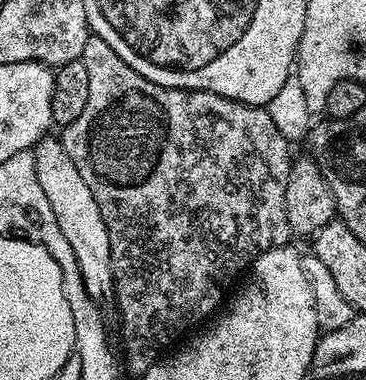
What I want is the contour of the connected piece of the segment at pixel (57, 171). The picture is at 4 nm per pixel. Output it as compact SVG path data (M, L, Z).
M57 135L43 136L32 151L36 162L36 182L40 182L44 195L48 197L48 206L52 206L52 214L56 214L56 226L60 226L60 234L64 234L72 250L74 267L84 282L84 290L95 302L109 301L114 295L112 246L108 242L108 226L104 226L92 190L88 190L84 178L80 178L80 170L76 170L72 158L68 158L68 150L64 150Z

